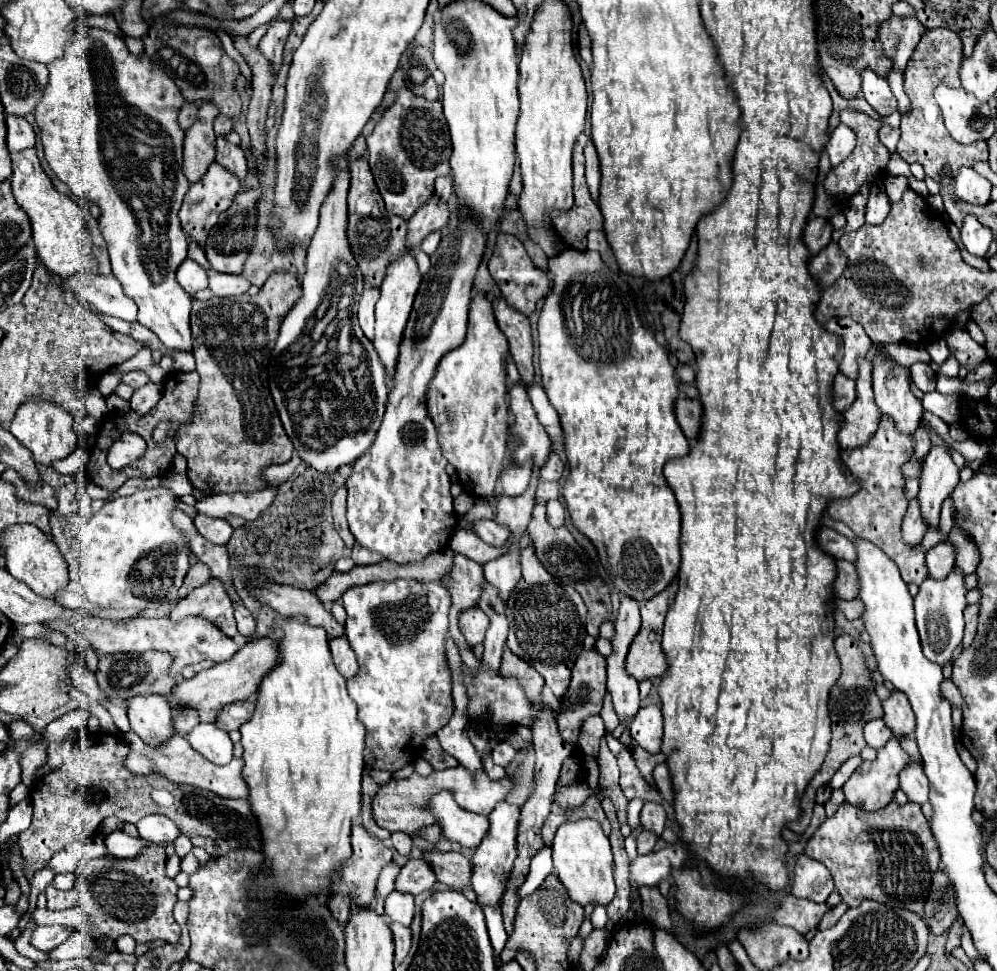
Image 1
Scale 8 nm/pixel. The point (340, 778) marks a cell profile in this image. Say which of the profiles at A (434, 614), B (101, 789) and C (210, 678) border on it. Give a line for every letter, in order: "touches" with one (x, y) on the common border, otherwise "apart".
A: touches (359, 721)
B: touches (258, 823)
C: touches (270, 669)

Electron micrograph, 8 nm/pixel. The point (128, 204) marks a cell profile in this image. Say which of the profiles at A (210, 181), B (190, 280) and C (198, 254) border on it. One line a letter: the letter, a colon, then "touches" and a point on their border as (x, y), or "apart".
A: touches (178, 215)
B: touches (178, 283)
C: touches (187, 248)

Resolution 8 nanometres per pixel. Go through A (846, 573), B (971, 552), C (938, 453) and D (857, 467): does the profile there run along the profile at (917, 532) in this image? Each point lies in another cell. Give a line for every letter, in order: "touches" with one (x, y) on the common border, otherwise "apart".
A: apart
B: apart
C: touches (919, 514)
D: touches (901, 533)

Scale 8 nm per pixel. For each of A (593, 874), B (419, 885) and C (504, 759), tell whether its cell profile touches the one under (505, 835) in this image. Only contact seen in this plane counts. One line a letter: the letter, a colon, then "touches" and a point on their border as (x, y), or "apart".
A: apart
B: apart
C: apart

